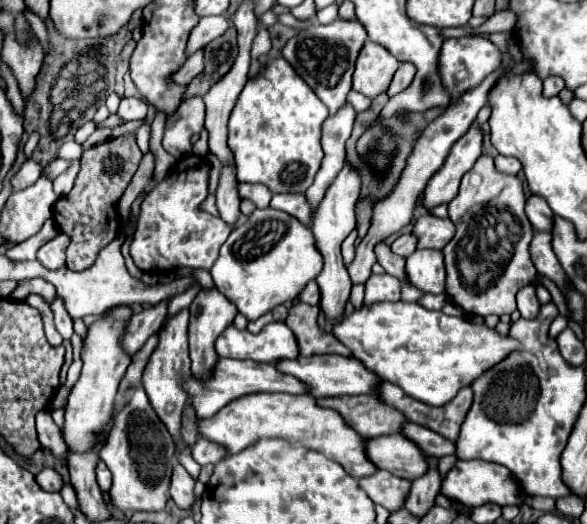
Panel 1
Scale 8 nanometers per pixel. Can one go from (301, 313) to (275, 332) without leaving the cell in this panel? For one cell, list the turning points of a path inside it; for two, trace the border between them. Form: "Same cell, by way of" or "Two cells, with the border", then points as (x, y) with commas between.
Two cells, with the border (285, 322), (287, 324), (287, 327), (289, 327), (289, 329), (293, 331), (294, 336), (296, 337), (298, 343), (298, 352), (300, 356)

